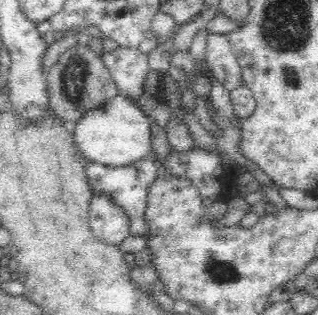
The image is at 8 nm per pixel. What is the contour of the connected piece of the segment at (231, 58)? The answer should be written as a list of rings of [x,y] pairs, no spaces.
[[[205,30],[206,50],[205,62],[213,79],[225,90],[237,90],[244,86],[244,73],[232,52],[228,34]]]

